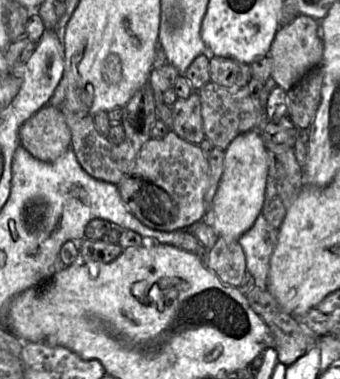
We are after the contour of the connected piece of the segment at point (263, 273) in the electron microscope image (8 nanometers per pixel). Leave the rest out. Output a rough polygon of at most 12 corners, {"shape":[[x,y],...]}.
{"shape":[[262,213],[238,239],[255,286],[267,289],[278,229]]}

